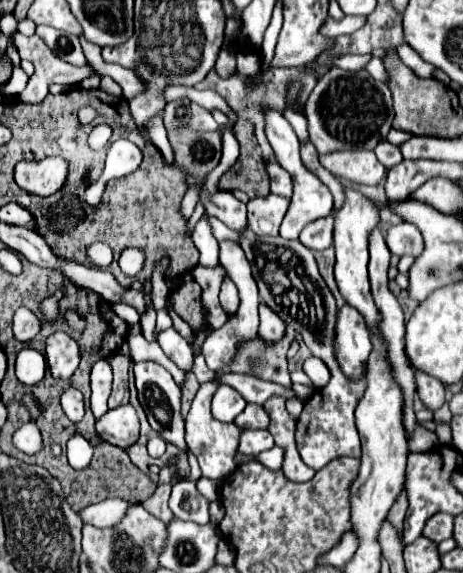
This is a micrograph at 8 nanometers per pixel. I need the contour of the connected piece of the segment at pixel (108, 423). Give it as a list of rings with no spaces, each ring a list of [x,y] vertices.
[[[120,405],[116,409],[110,409],[96,421],[96,431],[104,441],[126,449],[138,439],[138,415],[132,405]]]

